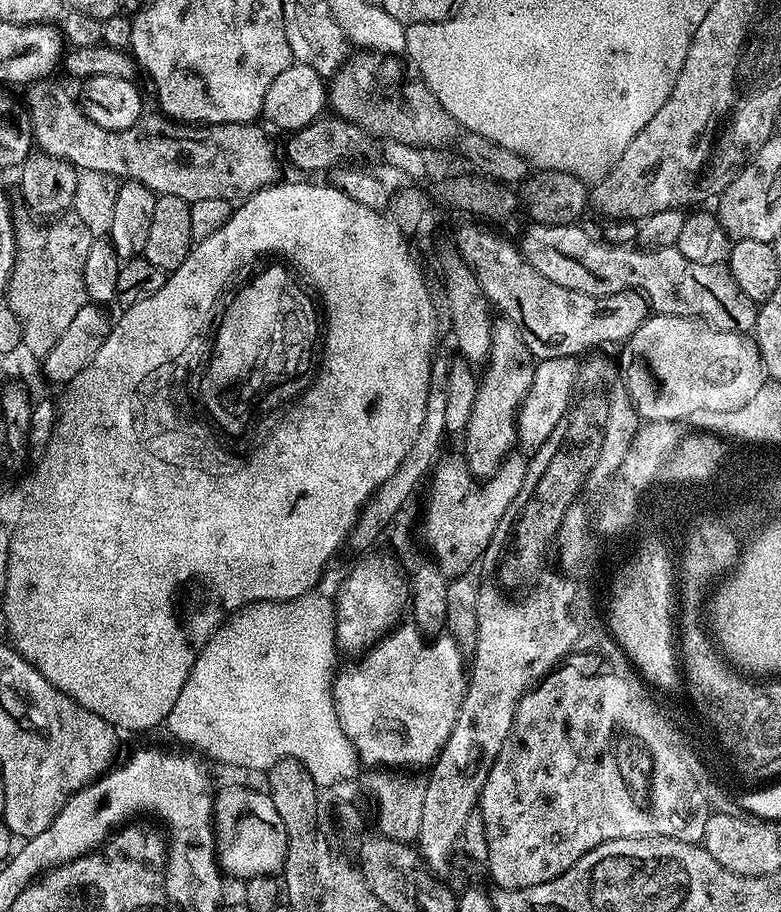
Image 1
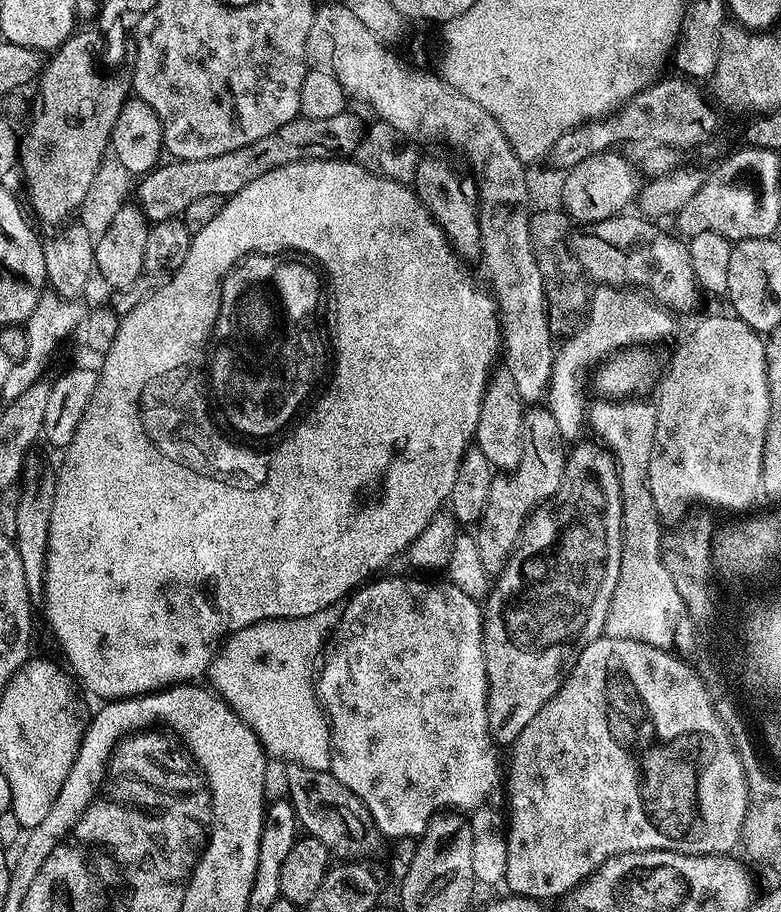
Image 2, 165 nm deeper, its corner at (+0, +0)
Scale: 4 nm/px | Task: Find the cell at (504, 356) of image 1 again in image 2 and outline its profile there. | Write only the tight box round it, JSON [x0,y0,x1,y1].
[474,406,566,574]

